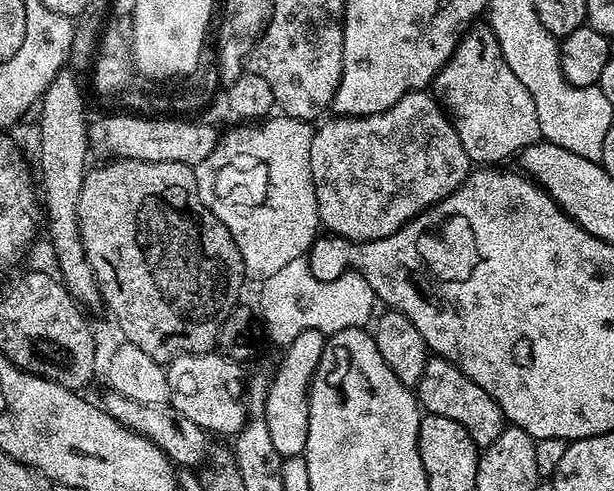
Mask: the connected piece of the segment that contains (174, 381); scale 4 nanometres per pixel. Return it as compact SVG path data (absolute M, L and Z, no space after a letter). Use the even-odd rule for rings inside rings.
M218 351L201 352L198 356L178 356L166 365L169 404L185 418L190 418L208 434L234 437L247 423L245 376L236 361Z

